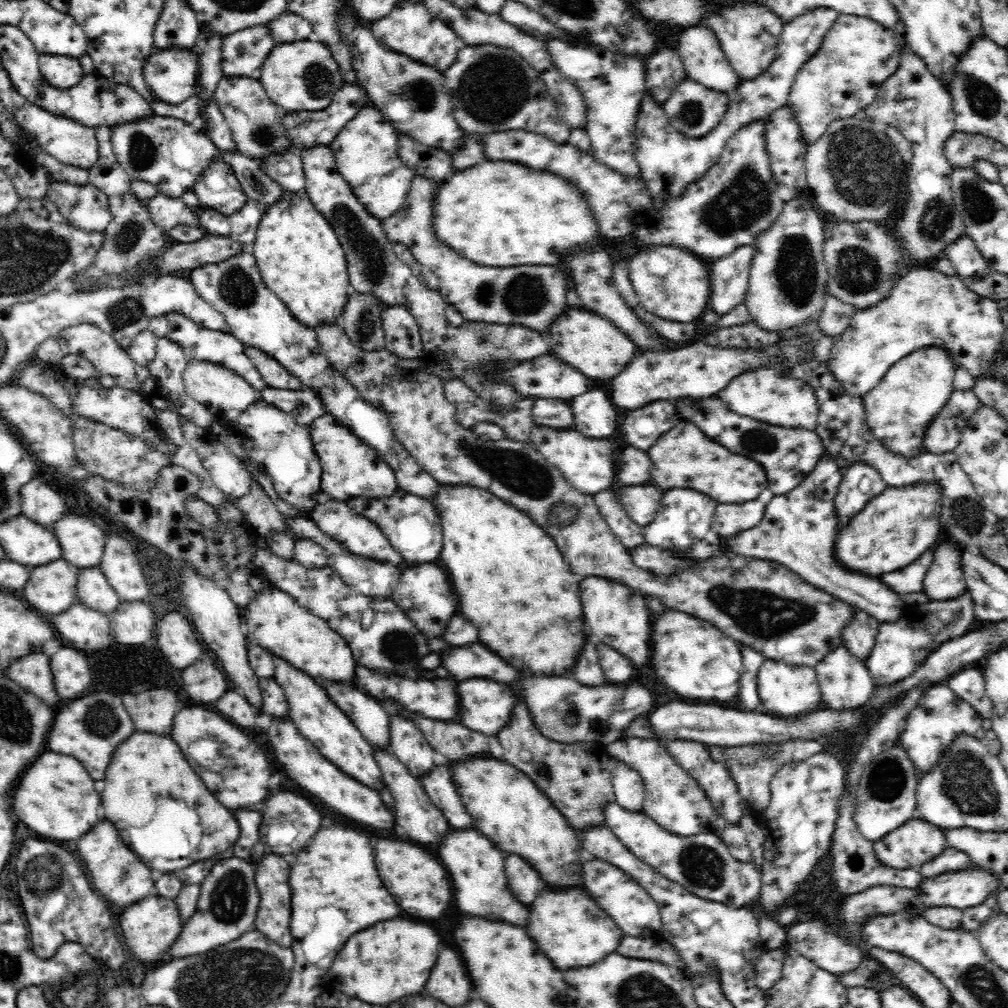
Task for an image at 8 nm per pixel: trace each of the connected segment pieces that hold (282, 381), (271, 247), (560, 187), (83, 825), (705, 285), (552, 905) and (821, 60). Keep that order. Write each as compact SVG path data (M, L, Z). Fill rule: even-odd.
M245 346L245 353L252 360L255 368L260 371L260 375L268 387L284 390L303 388L299 379L296 379L288 369L268 354L250 346Z
M292 192L284 200L266 206L256 231L255 242L250 246L249 251L255 256L265 285L287 304L292 316L312 328L326 321L340 322L348 296L349 272L346 253L332 225L314 207L314 203L306 193Z
M484 160L481 163L452 173L452 178L442 182L434 200L433 231L446 246L464 258L481 264L504 268L522 264L552 264L560 267L563 260L578 246L600 243L604 237L594 220L581 190L570 180L562 180L545 170L528 170L519 162L509 160Z
M46 752L28 770L30 772L26 778L18 782L22 784L20 790L15 788L9 797L10 802L16 800L14 812L26 826L56 840L76 840L95 828L94 824L100 820L98 810L102 800L94 786L96 782L90 778L79 760L72 756L60 756L56 752ZM14 792L18 792L16 798Z
M675 246L640 249L628 261L629 279L640 304L652 314L677 323L700 320L711 291L708 266L698 256Z
M546 886L546 890L542 890L538 898L530 904L526 932L538 942L540 950L544 950L548 959L562 972L596 964L604 956L616 952L618 944L625 936L608 913L580 887L556 889Z
M841 14L830 27L818 52L796 74L788 98L788 107L800 123L800 133L809 146L827 131L831 122L854 116L858 110L865 109L875 100L880 84L900 68L902 45L896 36L893 29L888 29L870 18L852 14Z

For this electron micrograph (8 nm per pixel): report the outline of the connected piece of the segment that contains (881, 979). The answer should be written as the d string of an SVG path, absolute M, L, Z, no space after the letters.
M864 957L860 968L837 976L837 979L847 988L865 986L878 992L898 983L897 977L888 971L881 962L870 957Z

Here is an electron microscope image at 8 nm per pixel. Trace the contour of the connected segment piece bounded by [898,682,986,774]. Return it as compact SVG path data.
M939 683L926 688L918 704L909 712L905 720L904 730L900 733L898 745L912 760L918 773L932 772L938 764L940 756L952 746L958 736L975 736L983 740L986 731L982 727L982 717L972 705L960 698L948 685Z

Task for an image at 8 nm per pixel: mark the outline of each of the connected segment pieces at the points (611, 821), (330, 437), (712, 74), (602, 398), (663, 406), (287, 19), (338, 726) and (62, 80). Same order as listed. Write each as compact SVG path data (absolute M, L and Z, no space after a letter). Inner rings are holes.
M608 802L604 806L604 824L615 836L628 848L636 858L645 864L650 864L654 870L662 876L681 884L686 891L700 896L705 900L712 900L713 902L720 902L728 906L742 908L748 906L753 899L761 894L761 869L758 869L752 860L749 862L739 862L731 855L729 848L721 840L720 834L712 832L704 832L694 836L677 836L672 832L662 830L662 827L648 815L641 811L629 811L622 808L616 802Z
M326 414L316 418L308 428L322 467L321 490L329 499L347 501L356 497L388 497L399 490L392 467L384 462L376 449L352 434L347 425Z
M702 24L684 28L680 38L678 38L678 46L675 50L684 65L687 76L697 83L703 84L706 88L729 93L742 80L728 62L716 35Z
M592 390L573 398L569 404L574 414L574 429L590 438L610 438L618 430L616 406L602 390Z
M655 400L628 410L622 422L622 432L630 446L648 450L664 433L683 420L673 402Z
M286 12L266 25L270 27L274 44L291 43L312 37L310 22L295 13Z
M272 655L274 663L272 677L286 695L289 708L287 715L293 720L298 732L344 773L379 792L385 783L374 756L373 746L364 738L343 709L330 699L330 695L322 687L322 682L292 666L288 661Z
M39 54L39 69L47 82L59 89L76 86L85 76L79 59L70 56Z

